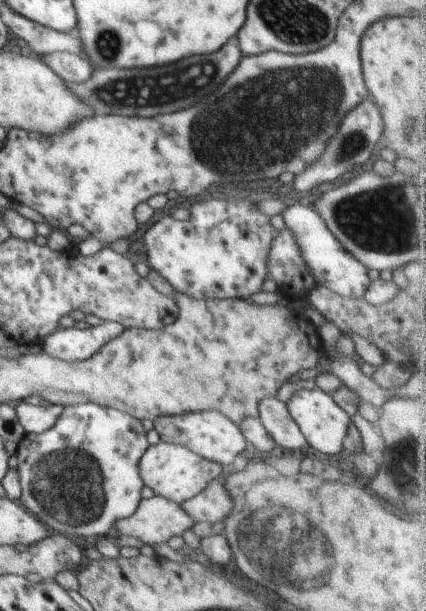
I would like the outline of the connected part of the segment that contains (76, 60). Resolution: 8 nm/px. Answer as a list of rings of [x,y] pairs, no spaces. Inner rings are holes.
[[[57,51],[45,53],[45,55],[41,55],[41,59],[45,65],[49,66],[49,69],[53,69],[53,73],[57,73],[66,82],[83,83],[93,75],[95,70],[83,53],[73,54],[67,51]]]

